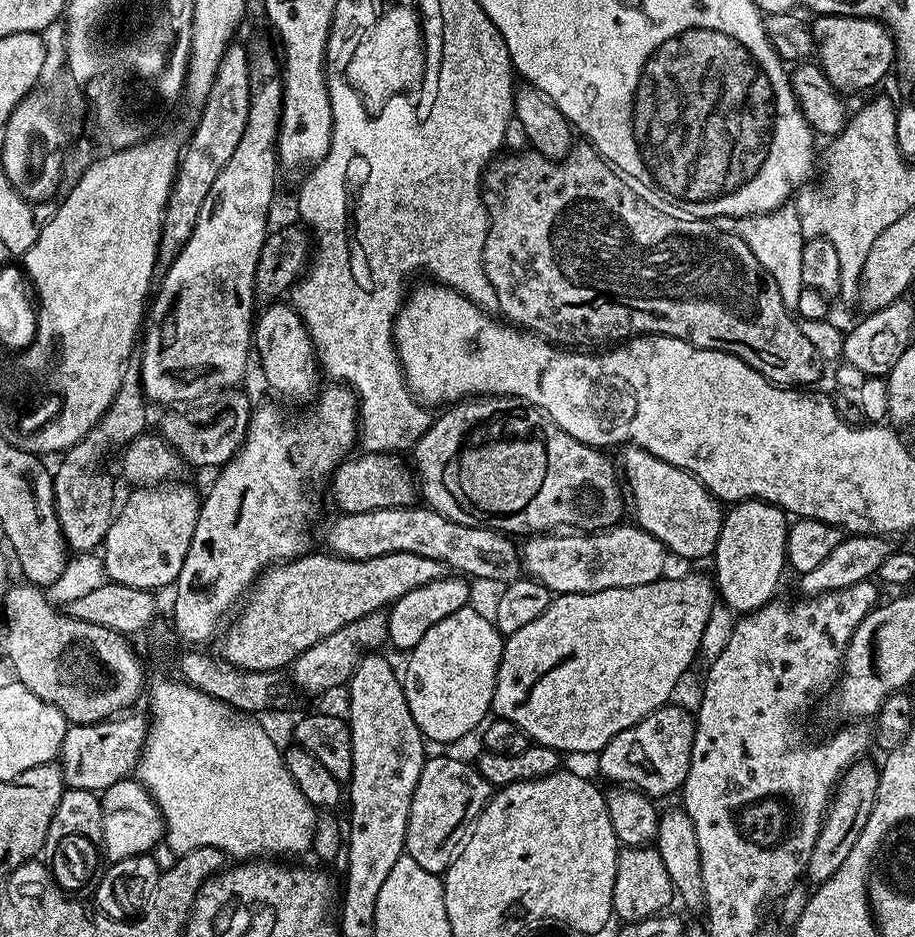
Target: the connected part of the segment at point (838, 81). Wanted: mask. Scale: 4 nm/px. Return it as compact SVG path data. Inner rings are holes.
M816 16L813 21L810 31L815 59L837 92L864 92L894 68L896 41L879 20L867 16Z

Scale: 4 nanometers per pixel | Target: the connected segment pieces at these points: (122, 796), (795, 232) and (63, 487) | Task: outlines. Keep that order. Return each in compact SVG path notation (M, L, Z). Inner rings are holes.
M137 779L120 780L105 789L100 796L102 806L103 838L101 845L111 863L126 857L145 855L164 837L164 816L152 796Z
M795 207L775 208L764 216L741 216L731 221L730 231L750 246L750 254L758 258L758 262L774 278L778 286L778 294L782 294L782 302L790 310L798 306L798 294L802 294L804 284L801 275L802 250L805 244L802 234L802 222L798 218Z
M128 366L124 369L124 376L120 379L118 386L118 394L114 398L114 402L106 410L96 427L93 428L91 434L82 439L74 447L63 453L61 462L57 468L54 468L52 478L52 489L54 490L54 498L56 499L56 513L58 514L58 522L60 529L64 535L64 542L68 545L73 553L95 552L103 545L106 534L110 530L114 519L114 504L112 508L112 480L103 472L100 467L104 464L104 459L111 454L112 451L123 449L125 445L131 443L146 432L148 424L148 408L146 397L144 395L144 387L140 384L140 369L136 366Z

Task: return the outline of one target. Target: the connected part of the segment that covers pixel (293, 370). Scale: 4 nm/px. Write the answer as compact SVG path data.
M272 302L265 308L268 309L261 316L259 313L254 320L254 348L257 353L260 351L264 380L276 396L293 396L296 400L311 401L318 392L318 361L316 349L312 347L312 340L308 337L308 327L291 303Z

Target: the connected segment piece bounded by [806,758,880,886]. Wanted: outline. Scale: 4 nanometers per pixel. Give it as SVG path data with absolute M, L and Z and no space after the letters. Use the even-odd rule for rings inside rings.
M861 758L846 769L844 776L836 786L835 793L824 813L824 824L820 827L818 842L814 842L814 850L808 859L806 875L813 880L813 885L819 886L835 874L838 866L846 862L854 842L858 842L858 834L862 834L862 826L866 826L866 818L870 818L870 810L874 810L874 802L878 794L880 769L868 758Z

